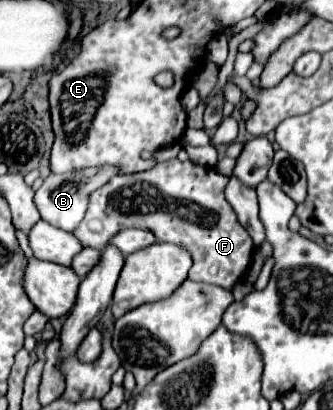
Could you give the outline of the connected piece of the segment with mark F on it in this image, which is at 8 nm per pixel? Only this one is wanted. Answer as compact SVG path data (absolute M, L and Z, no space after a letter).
M179 158L155 164L155 168L149 168L145 172L113 176L103 188L91 194L87 216L83 218L83 224L79 224L79 228L75 230L75 236L79 236L79 240L85 246L103 250L109 238L115 236L115 232L119 230L125 230L125 228L149 230L159 242L179 244L191 252L193 268L189 272L189 278L193 282L207 282L207 284L215 284L225 290L231 290L247 274L247 268L253 256L253 240L247 234L247 230L239 224L233 208L225 200L223 196L225 184L227 184L227 176L219 176L213 168L193 164L191 160L181 162Z

